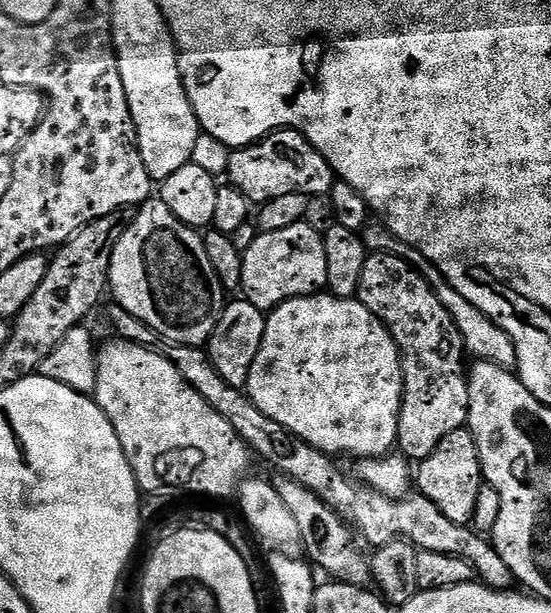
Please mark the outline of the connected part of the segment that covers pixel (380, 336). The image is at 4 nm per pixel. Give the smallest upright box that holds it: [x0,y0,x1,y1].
[246,292,404,460]

